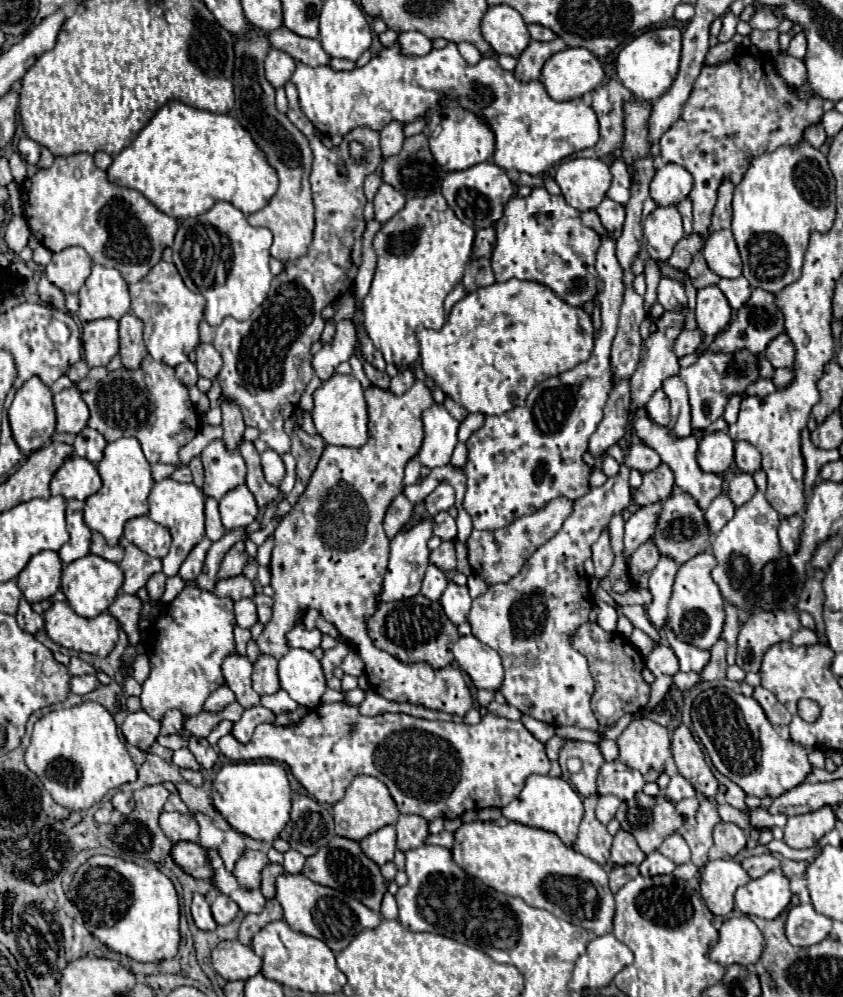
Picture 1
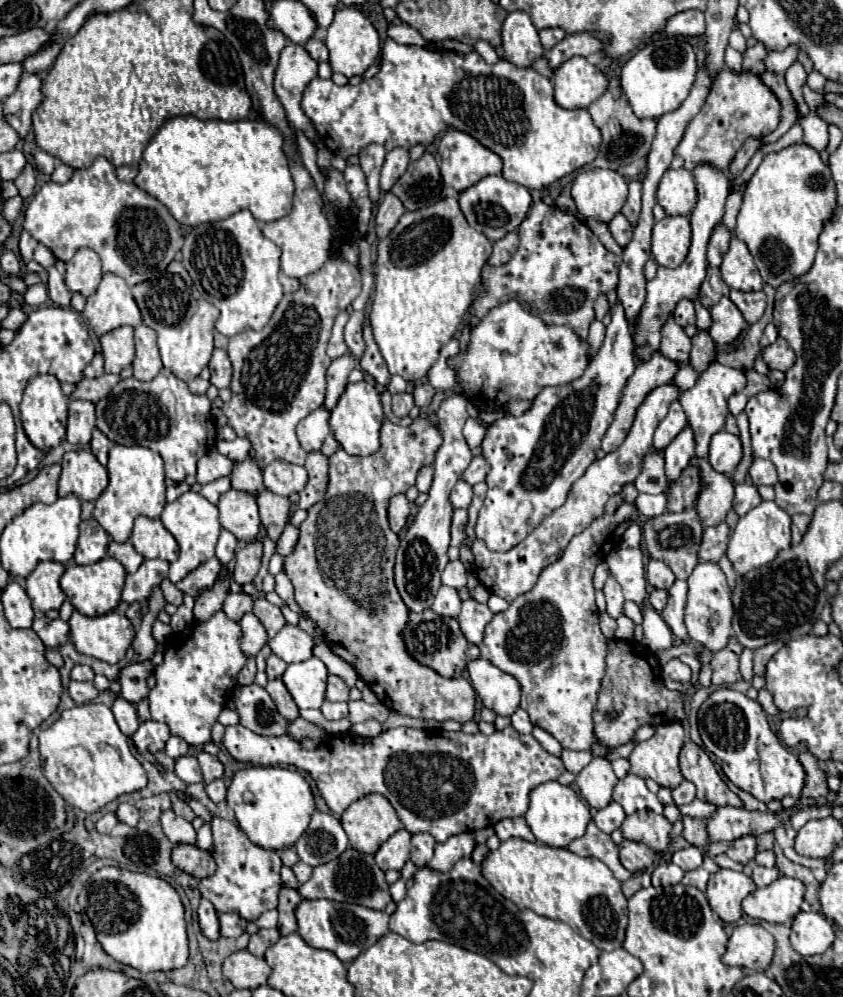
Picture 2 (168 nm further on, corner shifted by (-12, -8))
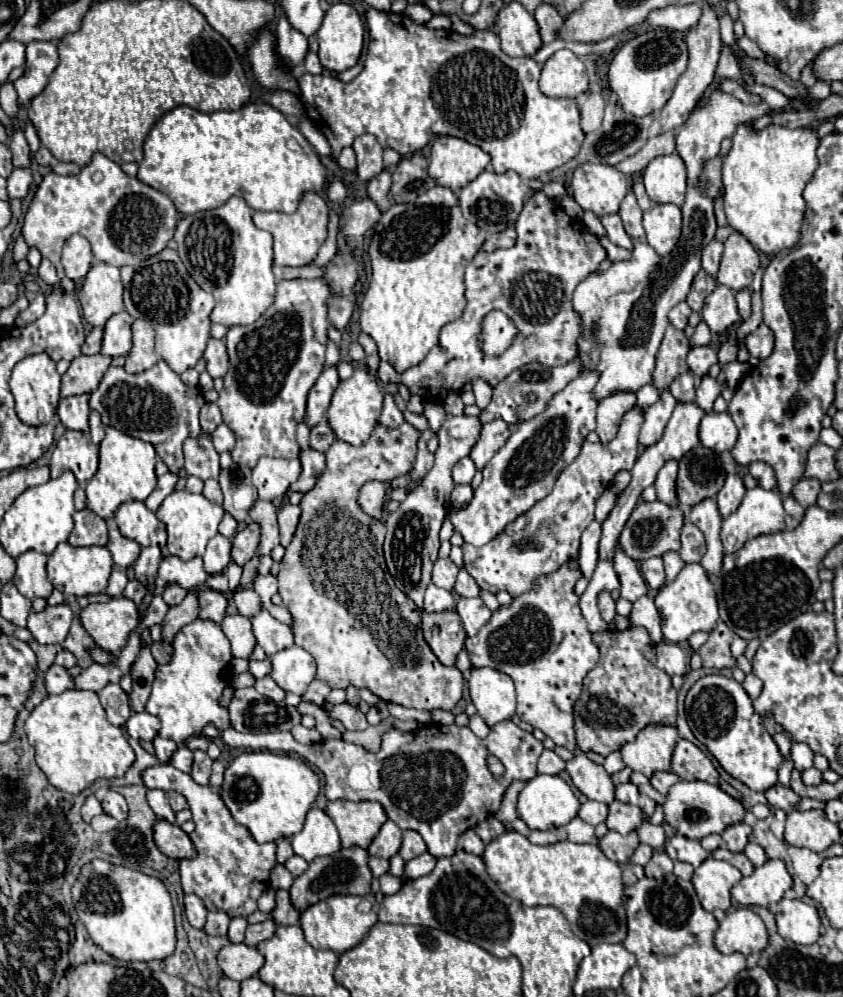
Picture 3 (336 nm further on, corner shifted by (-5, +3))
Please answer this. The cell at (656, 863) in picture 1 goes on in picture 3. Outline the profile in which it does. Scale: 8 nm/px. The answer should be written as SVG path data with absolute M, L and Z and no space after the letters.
M655 851L651 861L645 865L645 875L655 877L655 879L659 879L671 871L673 871L673 861L665 851Z

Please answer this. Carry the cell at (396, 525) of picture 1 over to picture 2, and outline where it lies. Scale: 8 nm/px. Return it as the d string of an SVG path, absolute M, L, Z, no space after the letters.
M404 494L392 496L390 502L388 502L388 522L390 522L392 532L400 532L406 526L408 514L410 514L408 498Z

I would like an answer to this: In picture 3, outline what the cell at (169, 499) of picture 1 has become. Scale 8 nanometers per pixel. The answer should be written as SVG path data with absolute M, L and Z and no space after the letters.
M185 489L173 491L169 497L165 497L161 507L157 509L157 517L167 525L167 535L169 535L167 551L183 561L203 555L207 541L217 535L217 525L223 519L223 513L225 513L223 507L211 503L203 495L195 495Z

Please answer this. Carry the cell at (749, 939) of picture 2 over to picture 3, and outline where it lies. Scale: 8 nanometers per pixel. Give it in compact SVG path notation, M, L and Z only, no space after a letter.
M737 909L727 913L715 931L715 947L725 955L759 953L767 947L765 923L751 909Z

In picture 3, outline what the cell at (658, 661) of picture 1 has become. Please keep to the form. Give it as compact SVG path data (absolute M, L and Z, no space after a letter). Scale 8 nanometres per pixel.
M659 643L657 645L657 667L663 669L667 675L685 675L687 673L685 653L675 643Z

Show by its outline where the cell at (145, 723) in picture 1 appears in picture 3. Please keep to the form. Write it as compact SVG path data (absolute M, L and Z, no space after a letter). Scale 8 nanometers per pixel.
M147 711L143 713L133 713L129 717L129 721L125 723L127 727L127 733L137 739L137 741L153 741L153 737L157 735L159 727L161 727L161 721L153 715L149 715Z

